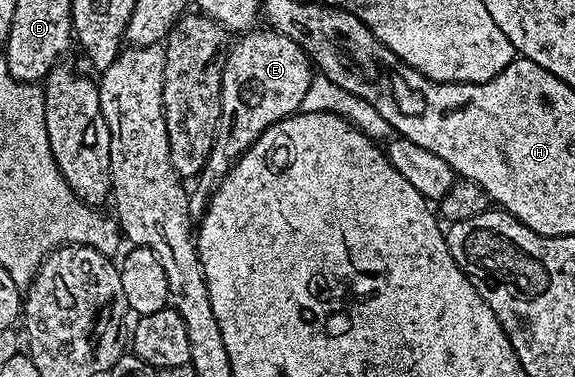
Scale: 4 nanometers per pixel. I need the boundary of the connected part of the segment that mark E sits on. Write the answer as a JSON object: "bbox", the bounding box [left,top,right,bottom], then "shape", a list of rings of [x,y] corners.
{"bbox":[189,29,315,215],"shape":[[[251,29],[230,46],[221,74],[221,116],[211,153],[189,191],[189,214],[204,215],[209,199],[229,175],[244,151],[249,151],[265,130],[301,110],[315,68],[304,48],[291,37],[272,29]]]}

